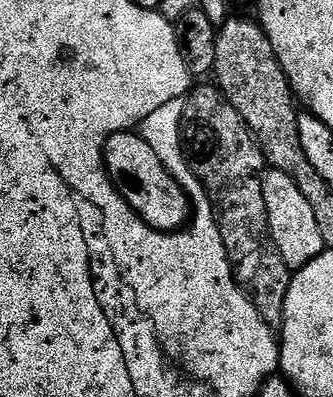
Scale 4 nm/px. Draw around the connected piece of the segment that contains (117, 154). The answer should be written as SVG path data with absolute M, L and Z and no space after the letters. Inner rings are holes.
M135 131L116 132L109 138L104 147L104 169L112 179L112 185L120 191L120 197L154 230L179 232L189 223L193 210L188 195L183 192L182 186L170 176L161 159Z

